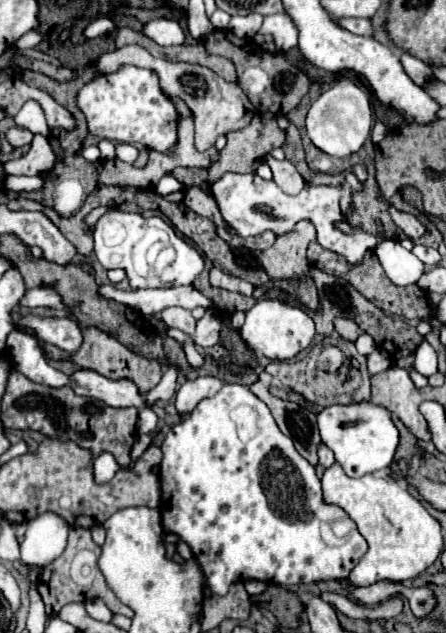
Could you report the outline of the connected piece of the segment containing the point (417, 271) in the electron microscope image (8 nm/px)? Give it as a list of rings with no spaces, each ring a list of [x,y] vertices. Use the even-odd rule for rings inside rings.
[[[384,240],[374,248],[386,276],[396,286],[410,286],[420,280],[424,274],[424,264],[406,248],[402,248],[396,240]]]

